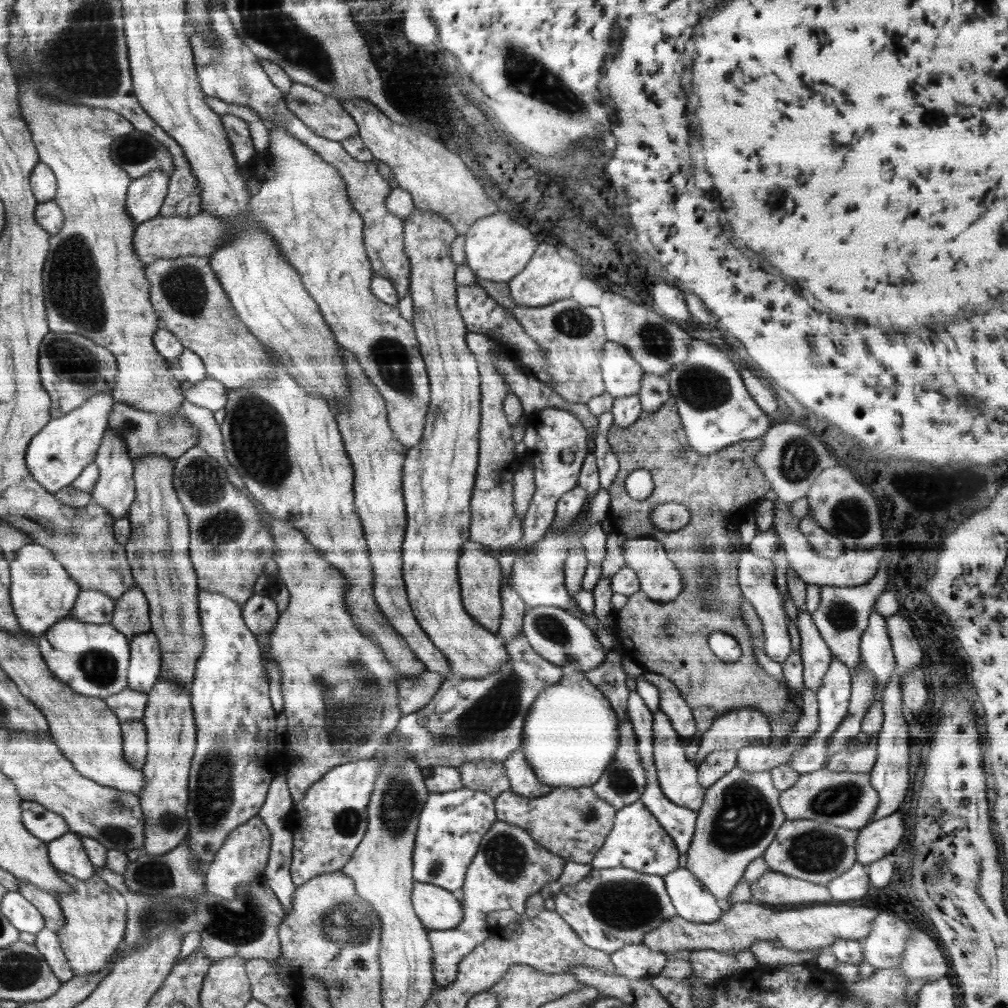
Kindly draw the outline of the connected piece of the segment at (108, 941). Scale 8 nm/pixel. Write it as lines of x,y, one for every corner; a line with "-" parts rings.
59,872
59,875
73,887
70,894
55,895
66,919
66,924
56,930
64,956
74,976
100,973
125,940
129,920
128,900
121,891
109,886
97,875
86,881
77,880
74,876
62,872

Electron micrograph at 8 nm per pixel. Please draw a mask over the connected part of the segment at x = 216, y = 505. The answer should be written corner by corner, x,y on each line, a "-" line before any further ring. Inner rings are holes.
198,446
188,449
175,459
173,485
189,520
189,557
197,574
198,590
225,594
244,606
254,594
254,585
263,573
266,562
273,559
274,540
268,523
262,519
262,515
258,515
248,494
230,483
226,469

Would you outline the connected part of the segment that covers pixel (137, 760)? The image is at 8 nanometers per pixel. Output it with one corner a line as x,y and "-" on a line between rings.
141,720
121,723
124,735
124,760
137,770
143,770
148,761
148,731

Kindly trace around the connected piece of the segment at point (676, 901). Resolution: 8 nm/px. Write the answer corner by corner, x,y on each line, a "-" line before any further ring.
686,868
666,874
663,880
679,917
695,923
708,923
722,916
717,898

